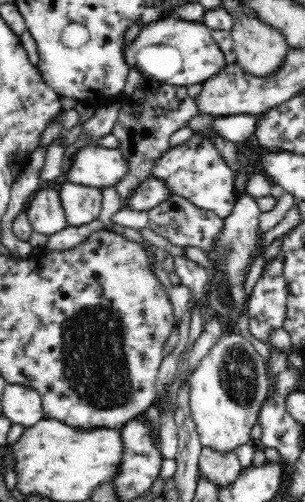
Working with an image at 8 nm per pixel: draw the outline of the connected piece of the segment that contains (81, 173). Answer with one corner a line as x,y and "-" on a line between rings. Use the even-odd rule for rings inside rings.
83,146
72,157
67,181
86,187
116,187
129,174
129,161
118,148

